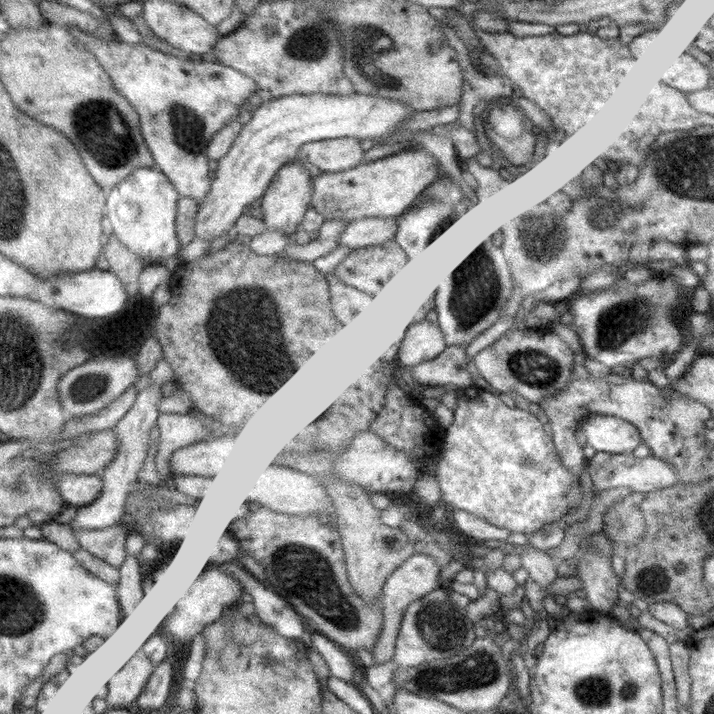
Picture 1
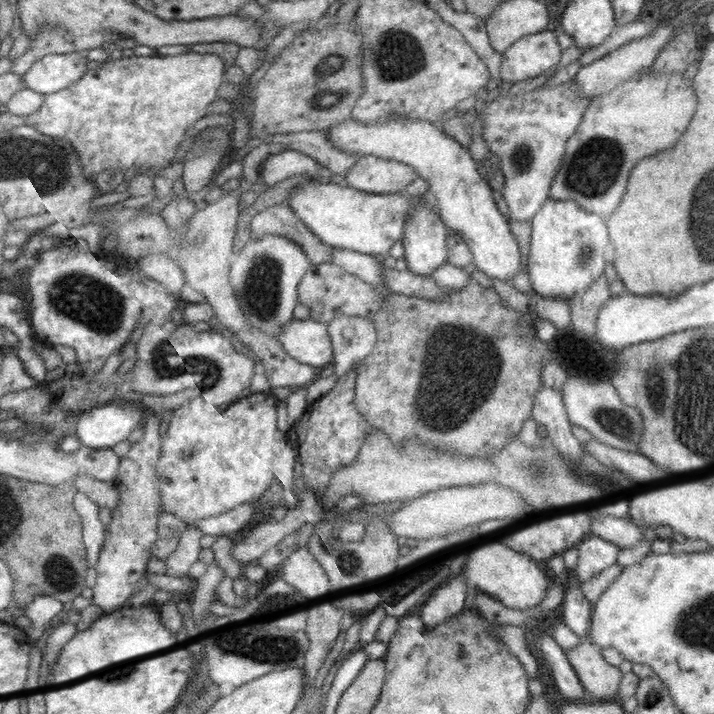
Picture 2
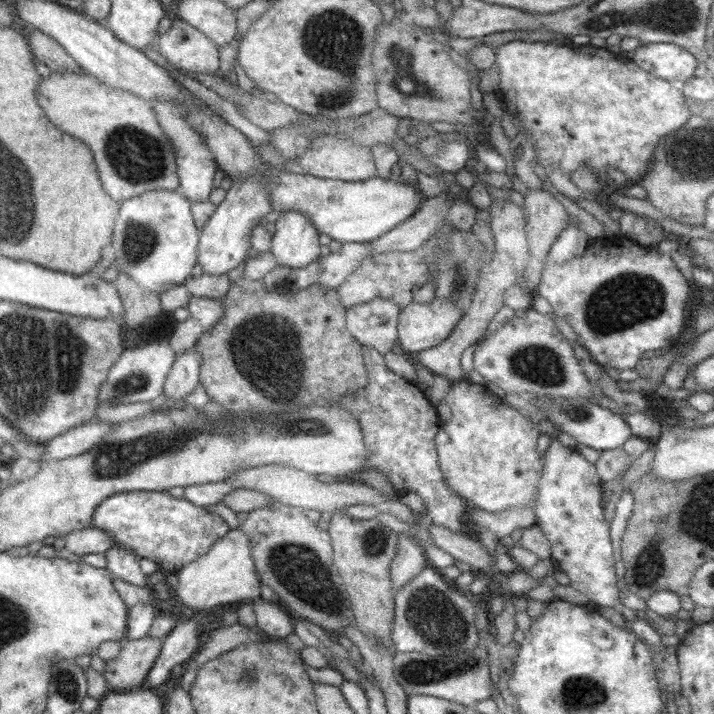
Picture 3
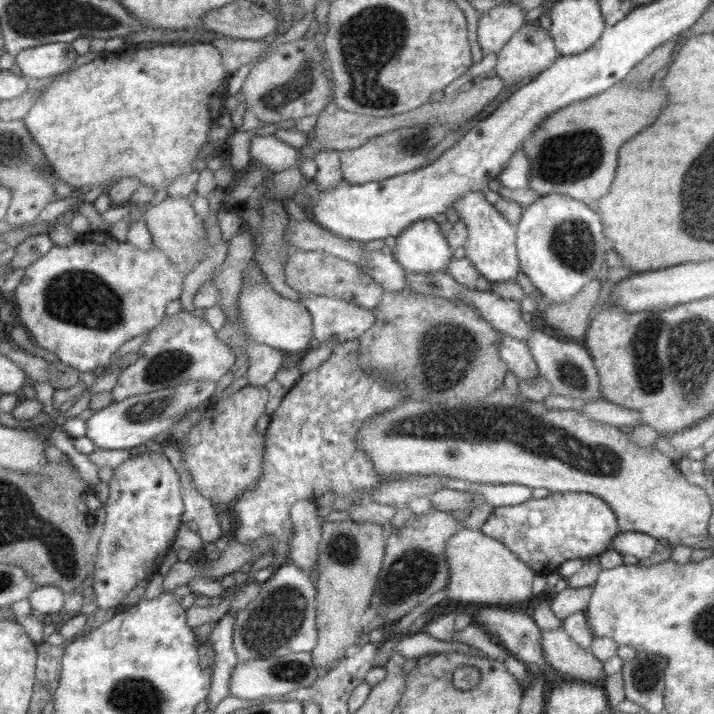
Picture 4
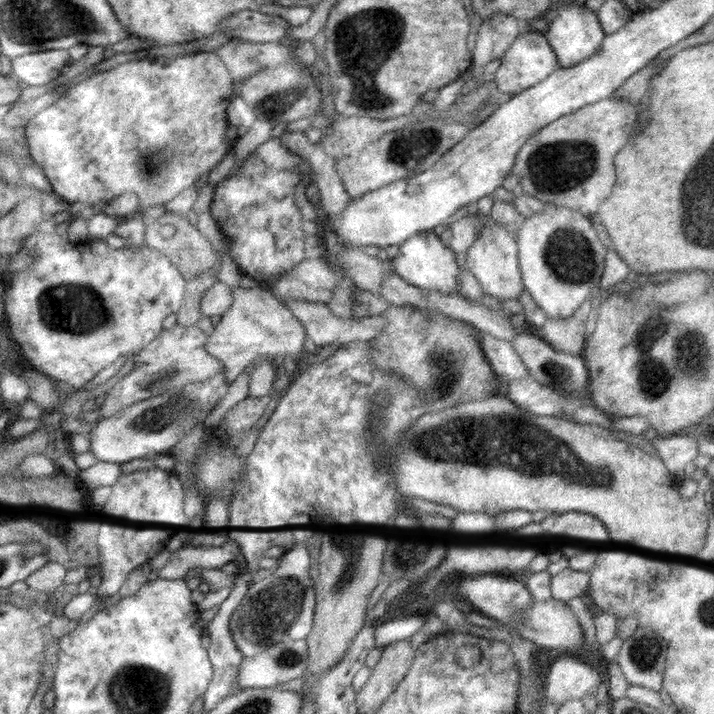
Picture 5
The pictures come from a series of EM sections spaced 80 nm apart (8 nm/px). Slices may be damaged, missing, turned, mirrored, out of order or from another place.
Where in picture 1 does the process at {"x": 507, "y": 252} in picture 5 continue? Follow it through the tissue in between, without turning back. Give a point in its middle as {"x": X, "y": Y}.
{"x": 279, "y": 127}

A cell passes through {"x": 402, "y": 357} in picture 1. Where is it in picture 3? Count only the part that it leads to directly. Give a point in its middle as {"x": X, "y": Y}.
{"x": 421, "y": 325}

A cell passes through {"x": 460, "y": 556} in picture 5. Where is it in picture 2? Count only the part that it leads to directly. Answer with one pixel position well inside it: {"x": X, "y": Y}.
{"x": 516, "y": 582}

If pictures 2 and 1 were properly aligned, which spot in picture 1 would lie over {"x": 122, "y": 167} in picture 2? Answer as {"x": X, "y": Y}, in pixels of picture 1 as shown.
{"x": 613, "y": 167}

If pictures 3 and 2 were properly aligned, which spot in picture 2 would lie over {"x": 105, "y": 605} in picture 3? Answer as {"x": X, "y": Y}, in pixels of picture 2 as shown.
{"x": 614, "y": 607}

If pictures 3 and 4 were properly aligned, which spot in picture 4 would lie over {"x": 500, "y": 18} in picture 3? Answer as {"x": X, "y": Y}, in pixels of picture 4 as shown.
{"x": 213, "y": 18}

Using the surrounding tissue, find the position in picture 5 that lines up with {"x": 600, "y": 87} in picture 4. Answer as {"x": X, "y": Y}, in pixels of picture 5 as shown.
{"x": 599, "y": 94}

